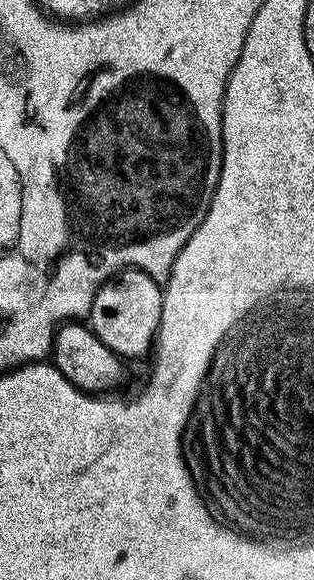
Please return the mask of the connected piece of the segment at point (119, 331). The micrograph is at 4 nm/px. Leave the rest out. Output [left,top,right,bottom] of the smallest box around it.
[89,270,163,359]

